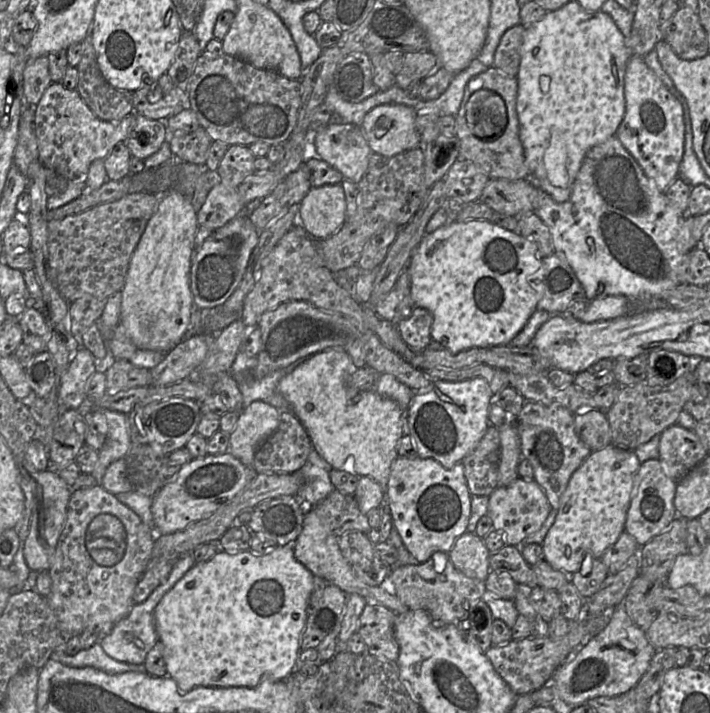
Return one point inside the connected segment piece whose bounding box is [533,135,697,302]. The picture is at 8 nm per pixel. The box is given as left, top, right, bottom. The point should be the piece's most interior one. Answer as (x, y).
(621, 236)

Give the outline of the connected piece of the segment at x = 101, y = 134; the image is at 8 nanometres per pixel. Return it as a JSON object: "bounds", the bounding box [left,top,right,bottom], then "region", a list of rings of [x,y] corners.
{"bounds":[35,83,135,182],"region":[[[61,83],[47,87],[35,105],[35,132],[39,160],[47,169],[72,182],[86,182],[90,164],[96,159],[105,159],[118,143],[124,143],[135,124],[131,113],[118,121],[99,119],[89,109],[78,91],[67,90]]]}

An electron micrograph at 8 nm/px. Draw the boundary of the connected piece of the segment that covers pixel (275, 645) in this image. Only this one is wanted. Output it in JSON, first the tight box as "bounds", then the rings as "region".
{"bounds":[154,542,315,691],"region":[[[294,542],[276,546],[272,551],[257,554],[251,550],[233,552],[219,550],[210,560],[196,563],[158,603],[154,611],[155,629],[158,640],[163,644],[163,657],[167,676],[177,683],[181,691],[204,687],[256,687],[262,679],[284,681],[295,670],[300,653],[300,637],[306,626],[309,613],[309,599],[315,588],[314,575],[294,555]]]}

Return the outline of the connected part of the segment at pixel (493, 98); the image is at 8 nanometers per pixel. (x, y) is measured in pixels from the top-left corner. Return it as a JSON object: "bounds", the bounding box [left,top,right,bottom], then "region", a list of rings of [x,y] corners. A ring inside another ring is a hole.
{"bounds":[466,90,508,139],"region":[[[478,90],[471,95],[466,106],[466,118],[469,129],[481,139],[499,136],[508,122],[504,100],[490,90]],[[474,110],[480,110],[479,122],[476,125],[473,118]]]}

